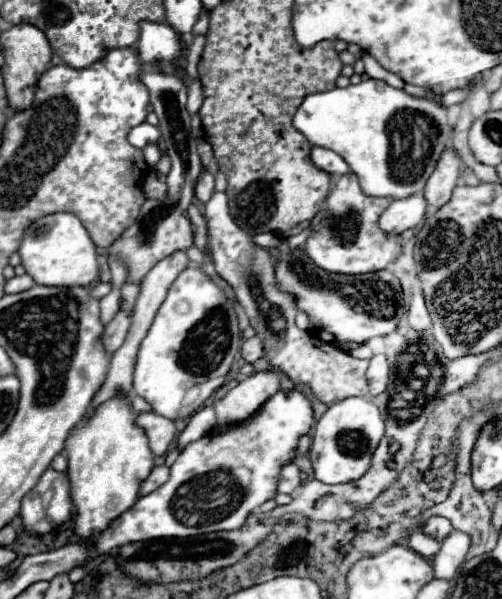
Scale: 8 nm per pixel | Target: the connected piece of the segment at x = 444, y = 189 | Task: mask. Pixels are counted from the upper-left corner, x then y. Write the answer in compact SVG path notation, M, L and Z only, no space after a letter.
M445 150L423 190L423 196L431 210L439 210L451 200L451 192L457 186L459 170L461 170L459 156L453 150Z

